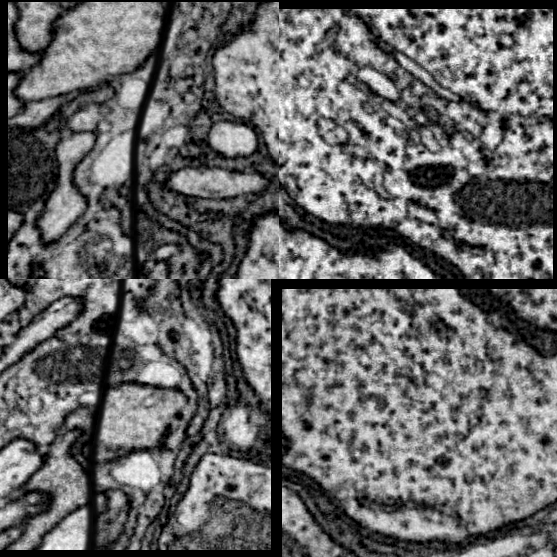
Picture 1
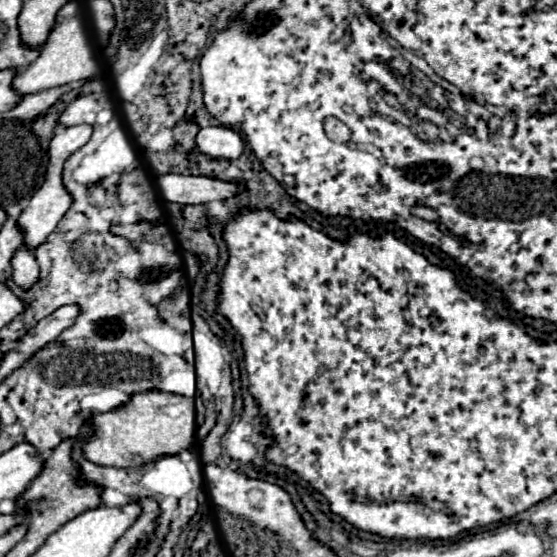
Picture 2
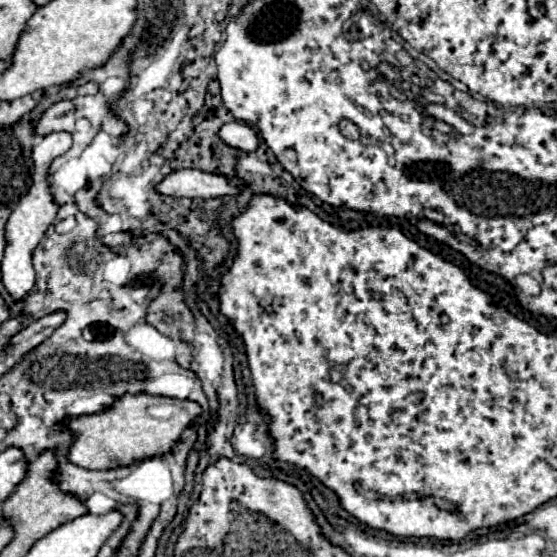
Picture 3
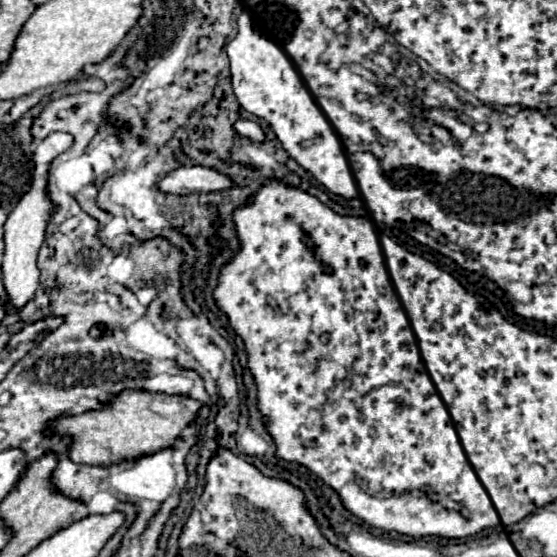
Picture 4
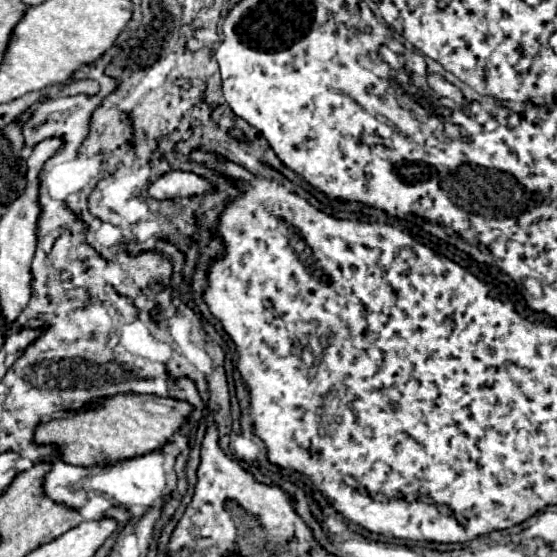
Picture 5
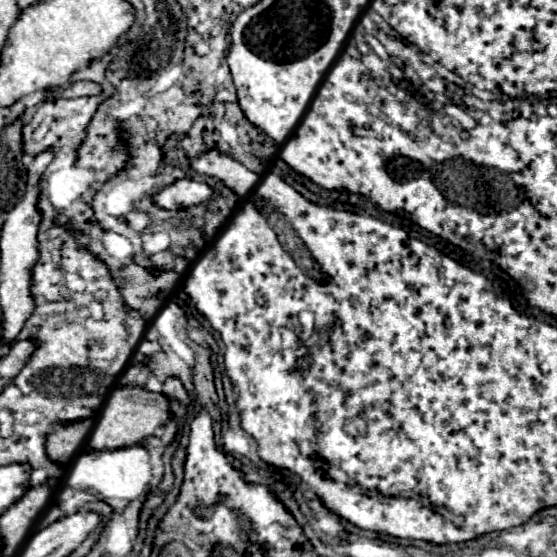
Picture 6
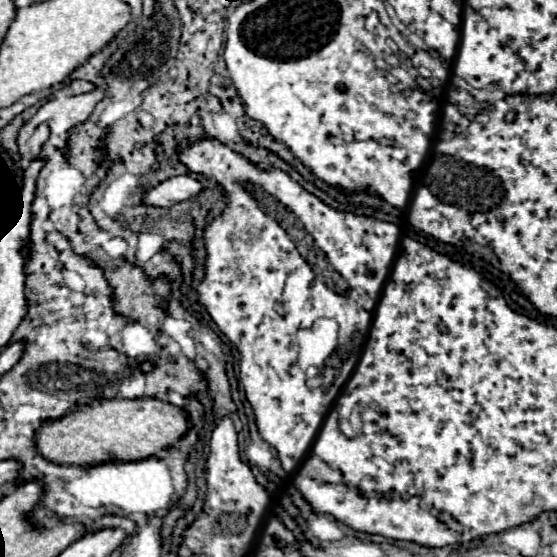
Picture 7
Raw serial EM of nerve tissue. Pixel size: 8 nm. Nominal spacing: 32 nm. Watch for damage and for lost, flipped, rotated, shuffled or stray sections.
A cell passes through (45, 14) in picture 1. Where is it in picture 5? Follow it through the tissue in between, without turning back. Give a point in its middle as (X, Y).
(6, 9)

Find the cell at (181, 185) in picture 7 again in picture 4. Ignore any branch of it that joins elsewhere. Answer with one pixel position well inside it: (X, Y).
(184, 180)

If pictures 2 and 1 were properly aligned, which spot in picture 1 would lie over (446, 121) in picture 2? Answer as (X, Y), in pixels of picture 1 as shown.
(444, 126)

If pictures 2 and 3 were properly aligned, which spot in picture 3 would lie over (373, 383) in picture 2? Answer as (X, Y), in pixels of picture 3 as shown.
(383, 380)

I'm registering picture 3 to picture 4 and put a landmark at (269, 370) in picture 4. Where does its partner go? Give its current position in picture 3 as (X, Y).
(265, 372)

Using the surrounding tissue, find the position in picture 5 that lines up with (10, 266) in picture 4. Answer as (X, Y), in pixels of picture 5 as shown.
(6, 268)

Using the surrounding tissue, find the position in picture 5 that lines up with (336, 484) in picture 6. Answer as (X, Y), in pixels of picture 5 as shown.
(343, 489)

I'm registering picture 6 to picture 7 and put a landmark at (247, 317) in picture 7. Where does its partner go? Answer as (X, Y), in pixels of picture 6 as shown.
(227, 307)

